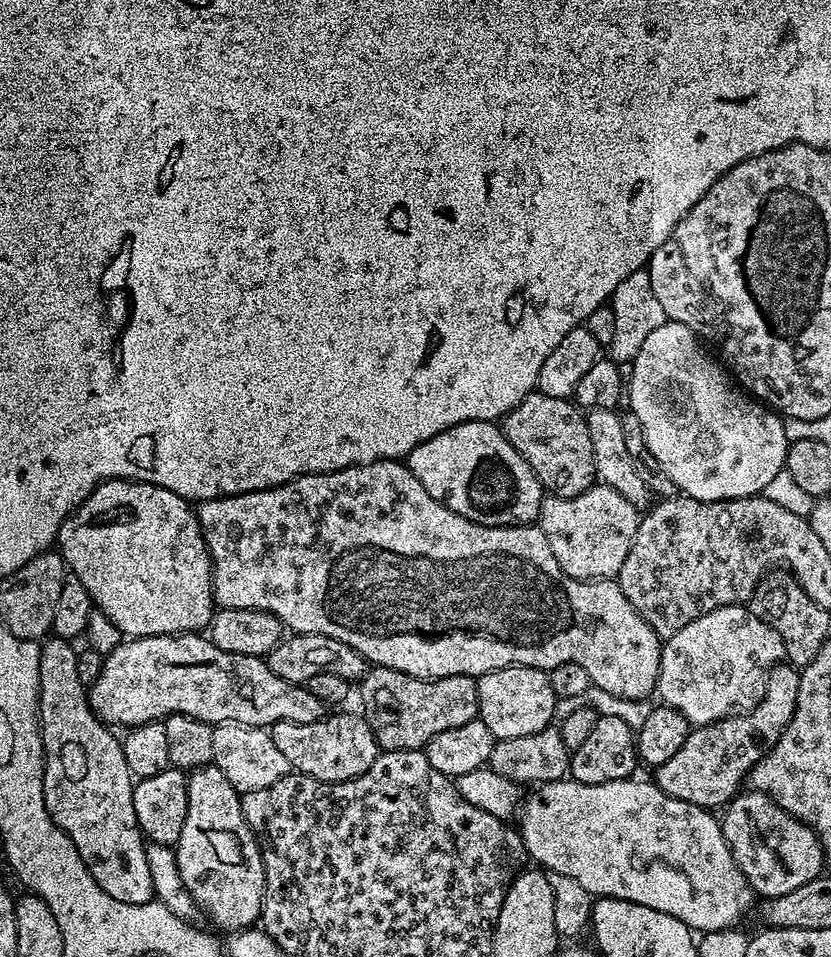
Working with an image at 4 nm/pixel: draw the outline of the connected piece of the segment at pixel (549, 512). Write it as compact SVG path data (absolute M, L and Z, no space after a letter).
M597 483L574 498L545 495L539 528L548 535L558 566L575 580L610 580L619 577L622 562L630 554L641 513L608 484Z

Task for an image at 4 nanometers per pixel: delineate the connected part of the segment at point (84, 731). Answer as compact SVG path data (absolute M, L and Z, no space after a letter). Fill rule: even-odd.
M48 638L40 644L40 737L44 743L44 801L50 818L74 842L94 882L118 902L146 904L153 899L150 862L146 862L146 837L134 814L134 777L126 766L123 743L113 729L92 713L86 686L78 680L77 649L67 640Z

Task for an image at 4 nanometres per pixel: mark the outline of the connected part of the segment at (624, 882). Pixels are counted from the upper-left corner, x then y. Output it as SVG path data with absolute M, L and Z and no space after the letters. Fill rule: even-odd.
M571 778L562 780L551 780L548 784L541 784L535 789L532 797L523 801L518 812L518 831L524 840L524 850L529 857L537 860L541 869L548 872L566 874L570 878L575 878L593 898L618 898L626 902L638 902L638 906L650 906L650 910L662 910L674 918L678 918L682 923L697 933L703 934L710 931L722 931L724 929L735 929L748 912L748 907L754 901L752 888L746 882L742 870L734 862L730 854L730 846L720 829L720 820L717 819L709 809L699 808L690 802L682 802L678 798L672 798L666 794L651 779L636 780L629 778L626 780L615 780L614 782L602 782L601 784L583 784Z

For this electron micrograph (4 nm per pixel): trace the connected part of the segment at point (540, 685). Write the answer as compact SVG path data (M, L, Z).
M499 668L476 680L478 686L479 719L497 740L522 738L522 734L538 734L549 727L555 714L554 686L543 668Z

